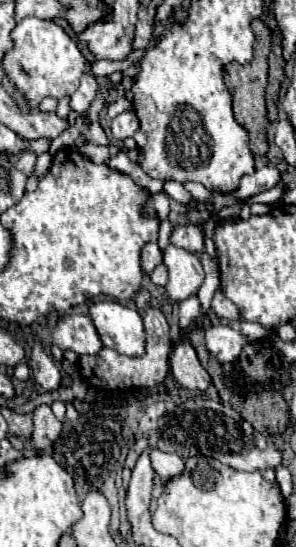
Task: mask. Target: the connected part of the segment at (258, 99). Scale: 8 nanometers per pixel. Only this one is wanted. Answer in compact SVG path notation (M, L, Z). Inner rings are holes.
M260 19L252 21L252 31L256 35L254 41L254 59L248 65L237 62L229 63L224 68L224 82L232 93L232 107L236 121L248 131L250 149L254 155L266 155L266 105L264 105L264 91L266 91L266 75L268 75L268 53L270 53L270 29Z

